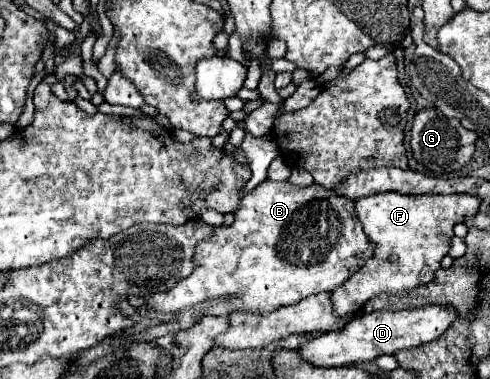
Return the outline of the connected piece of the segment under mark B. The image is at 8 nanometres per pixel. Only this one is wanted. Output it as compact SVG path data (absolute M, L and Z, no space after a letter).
M263 181L251 193L247 193L237 209L233 225L213 227L213 235L207 241L197 243L193 255L193 273L177 281L169 291L155 293L145 299L145 309L153 313L181 313L189 307L197 307L205 301L217 301L217 305L205 309L205 315L229 315L237 311L265 315L277 307L295 305L303 297L329 291L341 285L349 275L353 275L361 261L371 257L373 247L361 229L361 223L353 215L353 201L325 189L317 183L299 187L287 181Z

